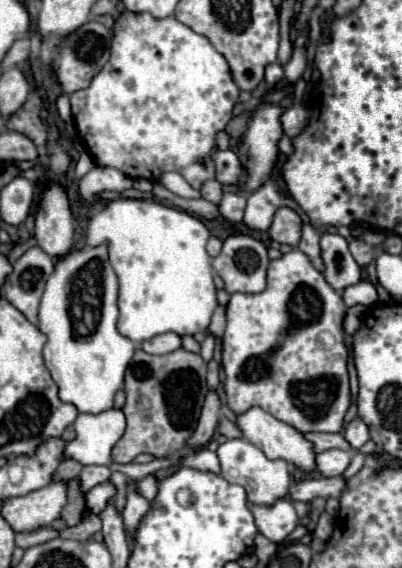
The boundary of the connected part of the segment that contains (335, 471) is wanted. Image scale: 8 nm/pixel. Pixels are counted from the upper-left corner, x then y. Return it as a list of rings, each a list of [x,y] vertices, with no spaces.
[[[329,449],[317,455],[317,471],[323,477],[337,477],[337,475],[343,475],[349,461],[351,461],[351,455],[347,451]]]

